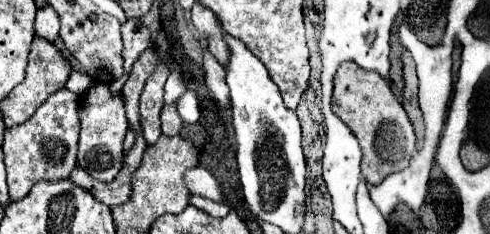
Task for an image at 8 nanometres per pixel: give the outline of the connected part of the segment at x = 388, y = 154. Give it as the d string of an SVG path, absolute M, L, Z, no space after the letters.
M343 63L335 75L333 91L333 113L353 131L363 149L361 173L367 183L379 185L387 175L401 171L409 165L415 153L415 131L413 125L393 95L389 81L373 71L365 71L355 63Z

